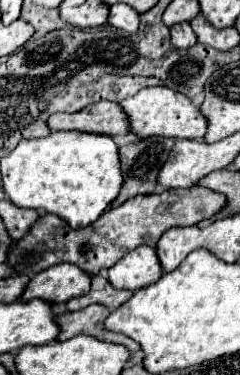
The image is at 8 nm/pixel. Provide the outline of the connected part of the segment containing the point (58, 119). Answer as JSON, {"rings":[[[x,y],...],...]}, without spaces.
{"rings":[[[100,101],[76,113],[54,113],[48,119],[52,131],[90,131],[100,135],[130,133],[130,119],[118,103]]]}

